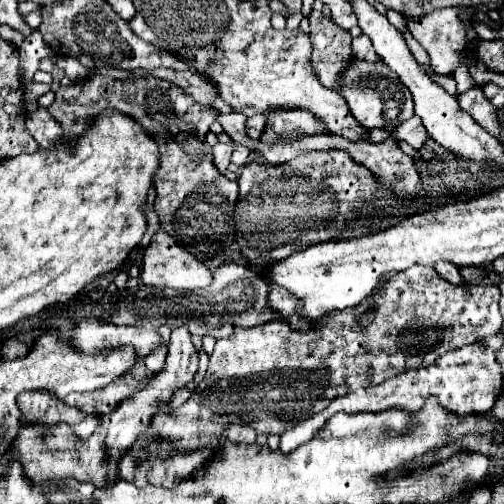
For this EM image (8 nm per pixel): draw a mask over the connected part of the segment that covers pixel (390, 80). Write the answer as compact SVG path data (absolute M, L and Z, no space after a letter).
M352 61L348 71L344 73L342 97L346 99L354 119L366 129L396 127L414 115L412 95L408 93L408 87L400 85L400 79L396 77L396 73L392 73L392 69L388 69L384 63Z

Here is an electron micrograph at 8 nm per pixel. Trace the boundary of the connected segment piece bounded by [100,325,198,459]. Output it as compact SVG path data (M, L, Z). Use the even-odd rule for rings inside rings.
M180 325L180 327L172 329L172 339L170 339L168 357L166 357L166 369L158 371L148 381L148 385L144 389L140 389L132 397L122 399L112 413L100 417L100 427L106 429L106 449L108 449L108 455L112 459L118 459L120 453L134 443L134 439L140 433L142 425L146 421L150 421L158 413L158 403L170 401L174 389L182 387L188 381L192 381L192 377L194 377L196 371L198 371L198 355L196 355L196 349L194 349L192 341L190 341L190 331L188 331L186 325Z

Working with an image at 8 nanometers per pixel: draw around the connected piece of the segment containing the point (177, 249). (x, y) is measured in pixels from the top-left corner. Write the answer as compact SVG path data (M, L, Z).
M160 229L154 237L150 247L144 253L144 269L142 269L142 281L144 285L152 287L170 287L170 289L202 289L212 283L212 271L198 261L194 255L190 255L184 247L180 247L170 235L166 235L164 229Z

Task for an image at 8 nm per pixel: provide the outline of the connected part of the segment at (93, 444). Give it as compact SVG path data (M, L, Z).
M64 423L46 429L42 425L24 425L12 443L14 443L14 455L24 465L24 473L36 483L42 479L62 479L62 477L91 482L91 478L99 473L104 472L107 475L105 462L100 464L106 459L104 439L96 439L96 433L90 435L86 441L80 441L76 433Z

